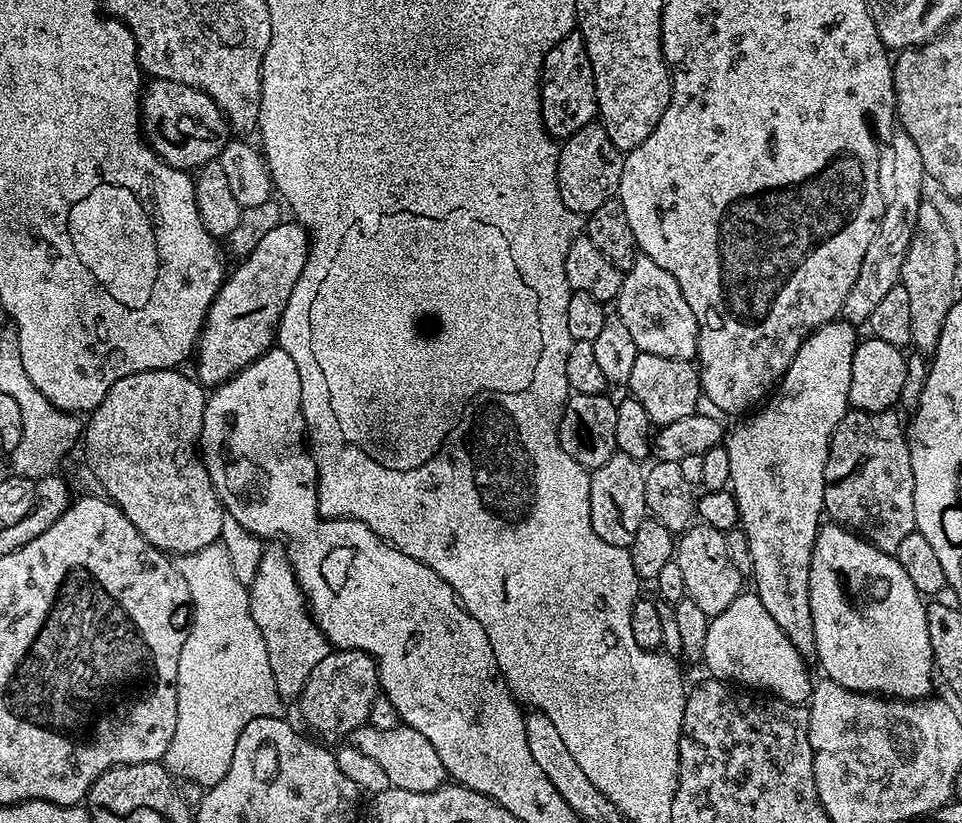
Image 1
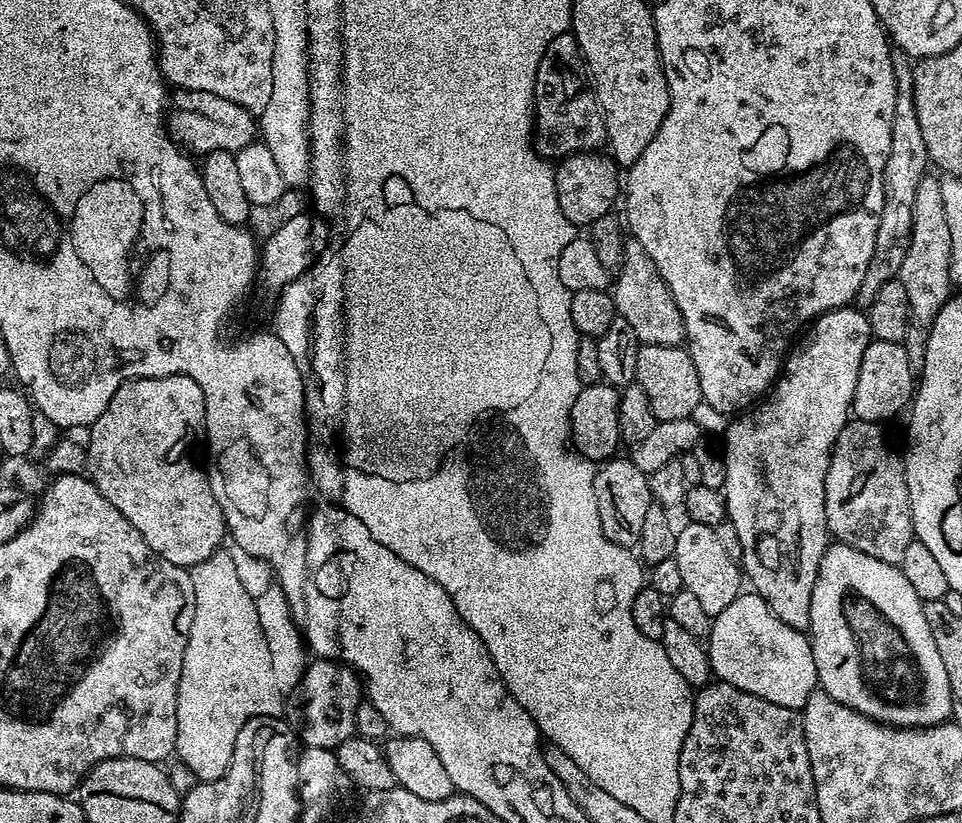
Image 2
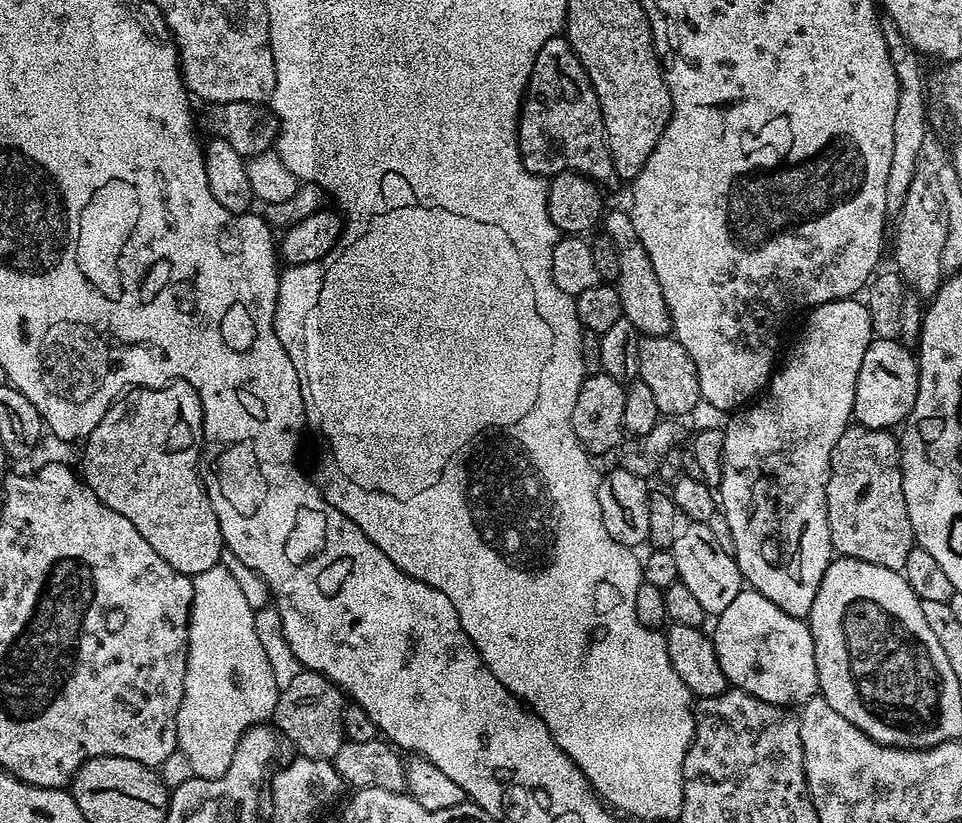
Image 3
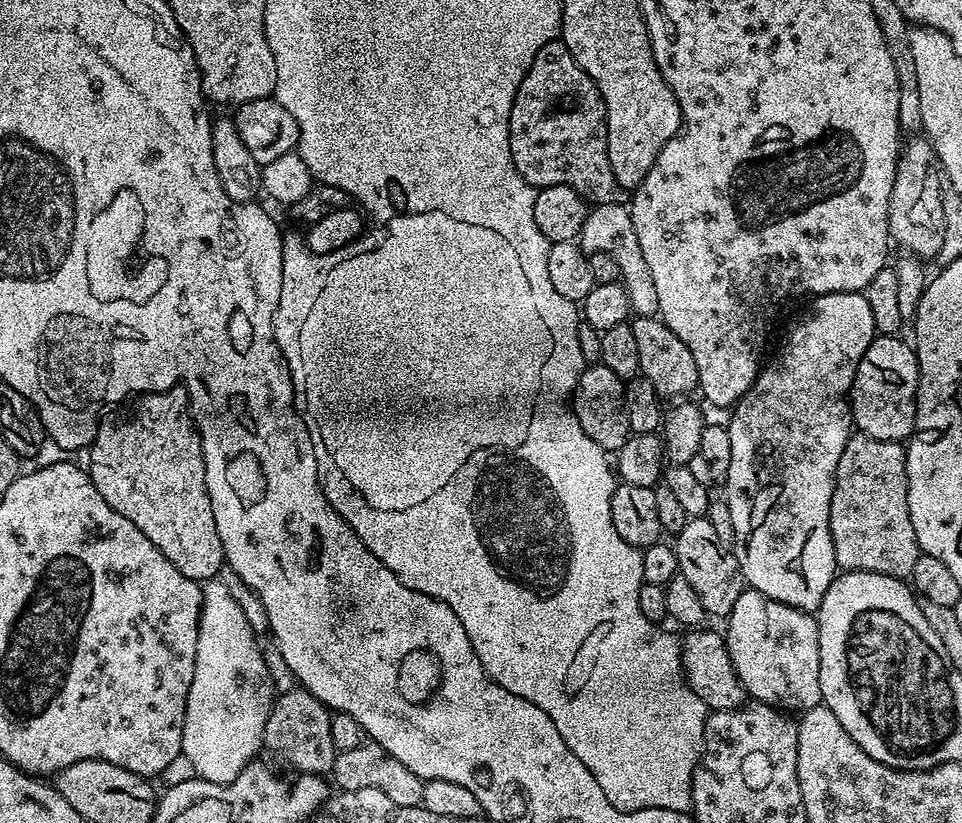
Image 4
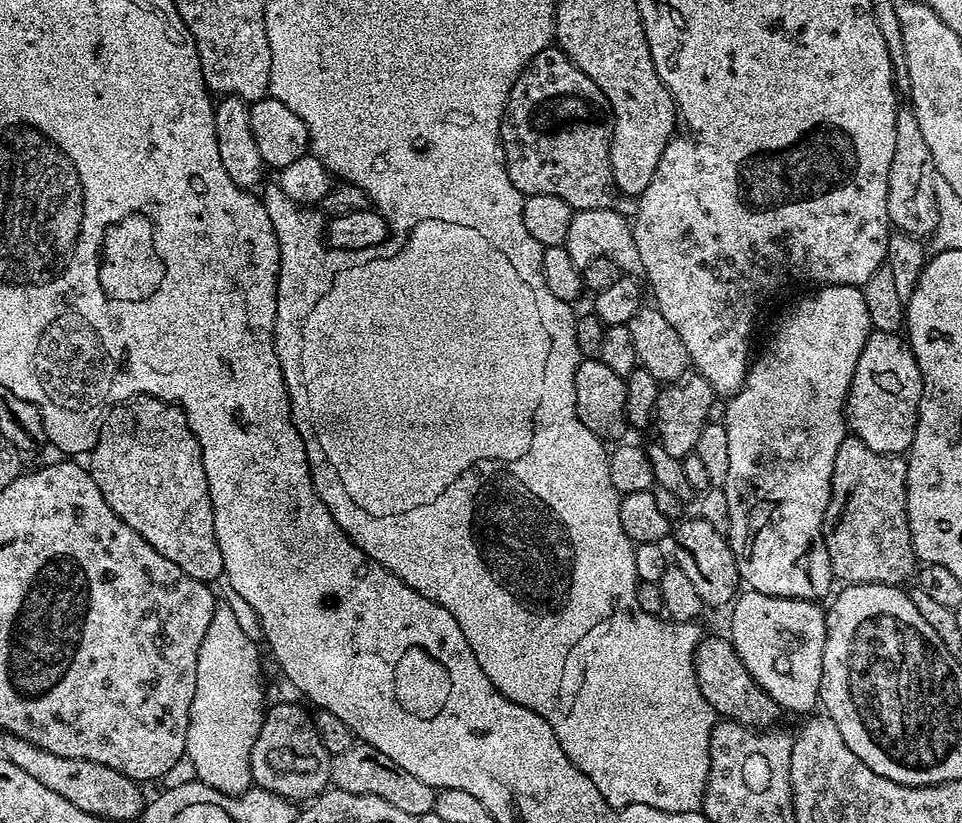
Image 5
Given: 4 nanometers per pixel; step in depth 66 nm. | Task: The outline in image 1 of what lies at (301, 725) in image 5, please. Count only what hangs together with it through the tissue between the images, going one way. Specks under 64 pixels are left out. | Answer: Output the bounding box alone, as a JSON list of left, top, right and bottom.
[298,648,380,737]

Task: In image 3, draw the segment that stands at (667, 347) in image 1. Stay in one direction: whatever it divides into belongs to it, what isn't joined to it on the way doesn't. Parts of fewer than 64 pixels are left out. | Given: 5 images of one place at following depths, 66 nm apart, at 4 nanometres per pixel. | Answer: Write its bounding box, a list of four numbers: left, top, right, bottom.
[606,211,672,336]

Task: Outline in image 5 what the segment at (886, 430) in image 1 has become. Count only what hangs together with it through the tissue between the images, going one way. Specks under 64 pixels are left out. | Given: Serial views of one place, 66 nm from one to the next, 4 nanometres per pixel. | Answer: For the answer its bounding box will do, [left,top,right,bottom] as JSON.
[824,434,918,585]

